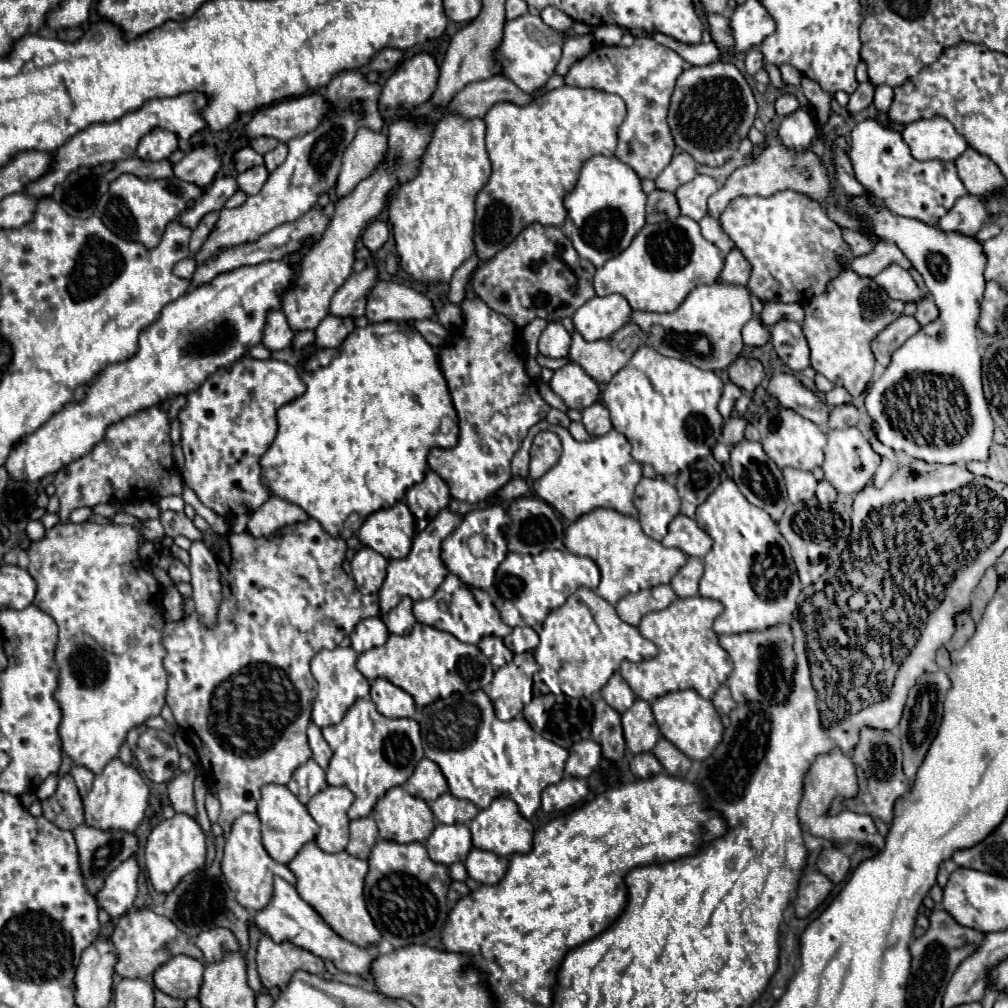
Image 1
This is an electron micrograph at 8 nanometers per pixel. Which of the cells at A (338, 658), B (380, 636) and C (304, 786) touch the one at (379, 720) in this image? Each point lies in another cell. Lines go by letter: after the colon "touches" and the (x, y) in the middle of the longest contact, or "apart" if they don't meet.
A: touches (345, 713)
B: apart
C: touches (326, 778)

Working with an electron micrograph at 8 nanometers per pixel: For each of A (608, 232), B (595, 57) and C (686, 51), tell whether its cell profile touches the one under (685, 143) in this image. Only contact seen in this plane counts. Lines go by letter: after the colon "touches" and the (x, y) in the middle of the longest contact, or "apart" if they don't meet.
A: apart
B: touches (669, 126)
C: touches (709, 63)

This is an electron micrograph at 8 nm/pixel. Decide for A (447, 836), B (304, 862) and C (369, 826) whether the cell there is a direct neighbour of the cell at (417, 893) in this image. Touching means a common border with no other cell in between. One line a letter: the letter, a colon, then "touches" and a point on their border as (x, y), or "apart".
A: touches (431, 858)
B: touches (366, 904)
C: touches (371, 849)

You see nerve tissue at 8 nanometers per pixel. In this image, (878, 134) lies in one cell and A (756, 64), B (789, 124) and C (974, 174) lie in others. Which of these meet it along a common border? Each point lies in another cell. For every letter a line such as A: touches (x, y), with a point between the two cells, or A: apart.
A: apart
B: apart
C: touches (960, 178)

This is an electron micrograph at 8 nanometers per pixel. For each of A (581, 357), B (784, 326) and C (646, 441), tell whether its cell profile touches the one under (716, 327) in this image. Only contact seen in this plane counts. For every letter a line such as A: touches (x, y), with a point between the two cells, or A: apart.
A: touches (642, 329)
B: apart
C: touches (680, 359)

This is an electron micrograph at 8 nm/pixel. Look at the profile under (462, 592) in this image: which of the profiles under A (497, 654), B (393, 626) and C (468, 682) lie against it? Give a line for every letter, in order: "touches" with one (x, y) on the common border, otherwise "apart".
A: touches (491, 635)
B: touches (413, 612)
C: touches (446, 632)

